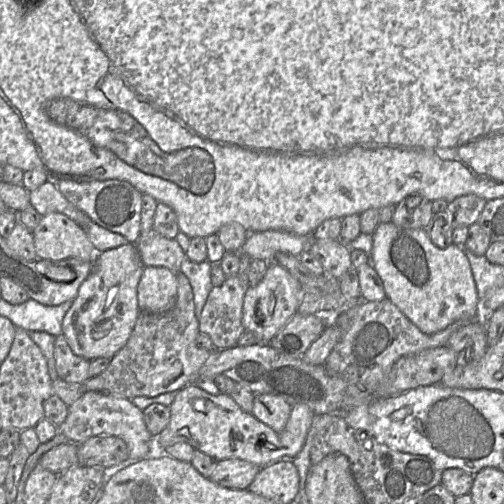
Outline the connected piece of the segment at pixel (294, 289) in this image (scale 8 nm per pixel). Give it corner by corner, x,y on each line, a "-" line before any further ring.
270,262
265,276
256,286
247,288
242,310
242,321
245,330
253,332
260,344
270,345
272,339
285,327
297,313
302,300
303,288
287,269
276,262

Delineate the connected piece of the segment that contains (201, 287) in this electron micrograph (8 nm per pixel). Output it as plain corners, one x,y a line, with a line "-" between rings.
185,258
181,264
180,272
190,281
195,304
195,315
199,321
208,295
213,288
211,282
212,264
207,260
204,262
193,262

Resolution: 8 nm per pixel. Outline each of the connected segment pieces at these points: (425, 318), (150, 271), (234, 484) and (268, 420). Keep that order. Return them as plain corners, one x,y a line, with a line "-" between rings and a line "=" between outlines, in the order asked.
392,221
379,223
372,240
370,263
383,282
386,297
423,333
435,334
455,321
477,319
482,313
481,300
463,247
452,243
440,248
431,241
425,228
400,228
=
144,267
137,287
140,312
163,313
177,301
177,274
165,267
=
228,458
216,461
209,479
222,487
245,490
253,482
259,470
259,466
249,461
=
255,394
251,414
275,432
280,433
285,429
291,411
291,404
280,396

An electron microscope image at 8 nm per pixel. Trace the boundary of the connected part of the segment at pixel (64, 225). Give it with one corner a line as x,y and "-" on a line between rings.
52,212
42,216
32,234
37,260
75,258
94,263
96,251
85,230
65,214

